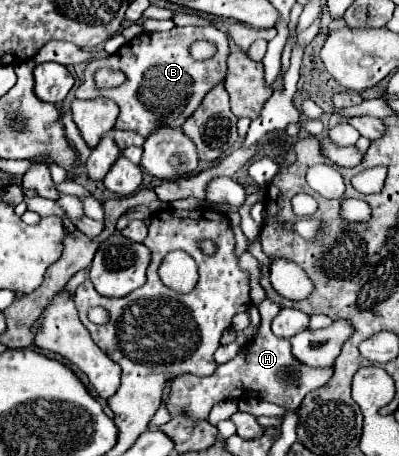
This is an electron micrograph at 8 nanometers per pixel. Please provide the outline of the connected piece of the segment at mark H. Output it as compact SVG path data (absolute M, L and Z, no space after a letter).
M266 299L258 307L261 317L259 334L245 344L245 348L229 362L221 364L215 374L199 378L193 374L183 374L173 380L173 392L169 398L169 412L171 416L177 414L189 414L195 420L205 420L211 412L211 408L217 402L223 400L241 400L245 398L261 398L265 402L273 402L277 406L283 406L285 410L297 410L303 402L305 394L309 394L315 388L321 388L327 384L327 380L333 376L333 368L315 370L309 366L299 364L299 360L291 354L291 342L273 336L269 320L278 314L280 307L273 301Z

